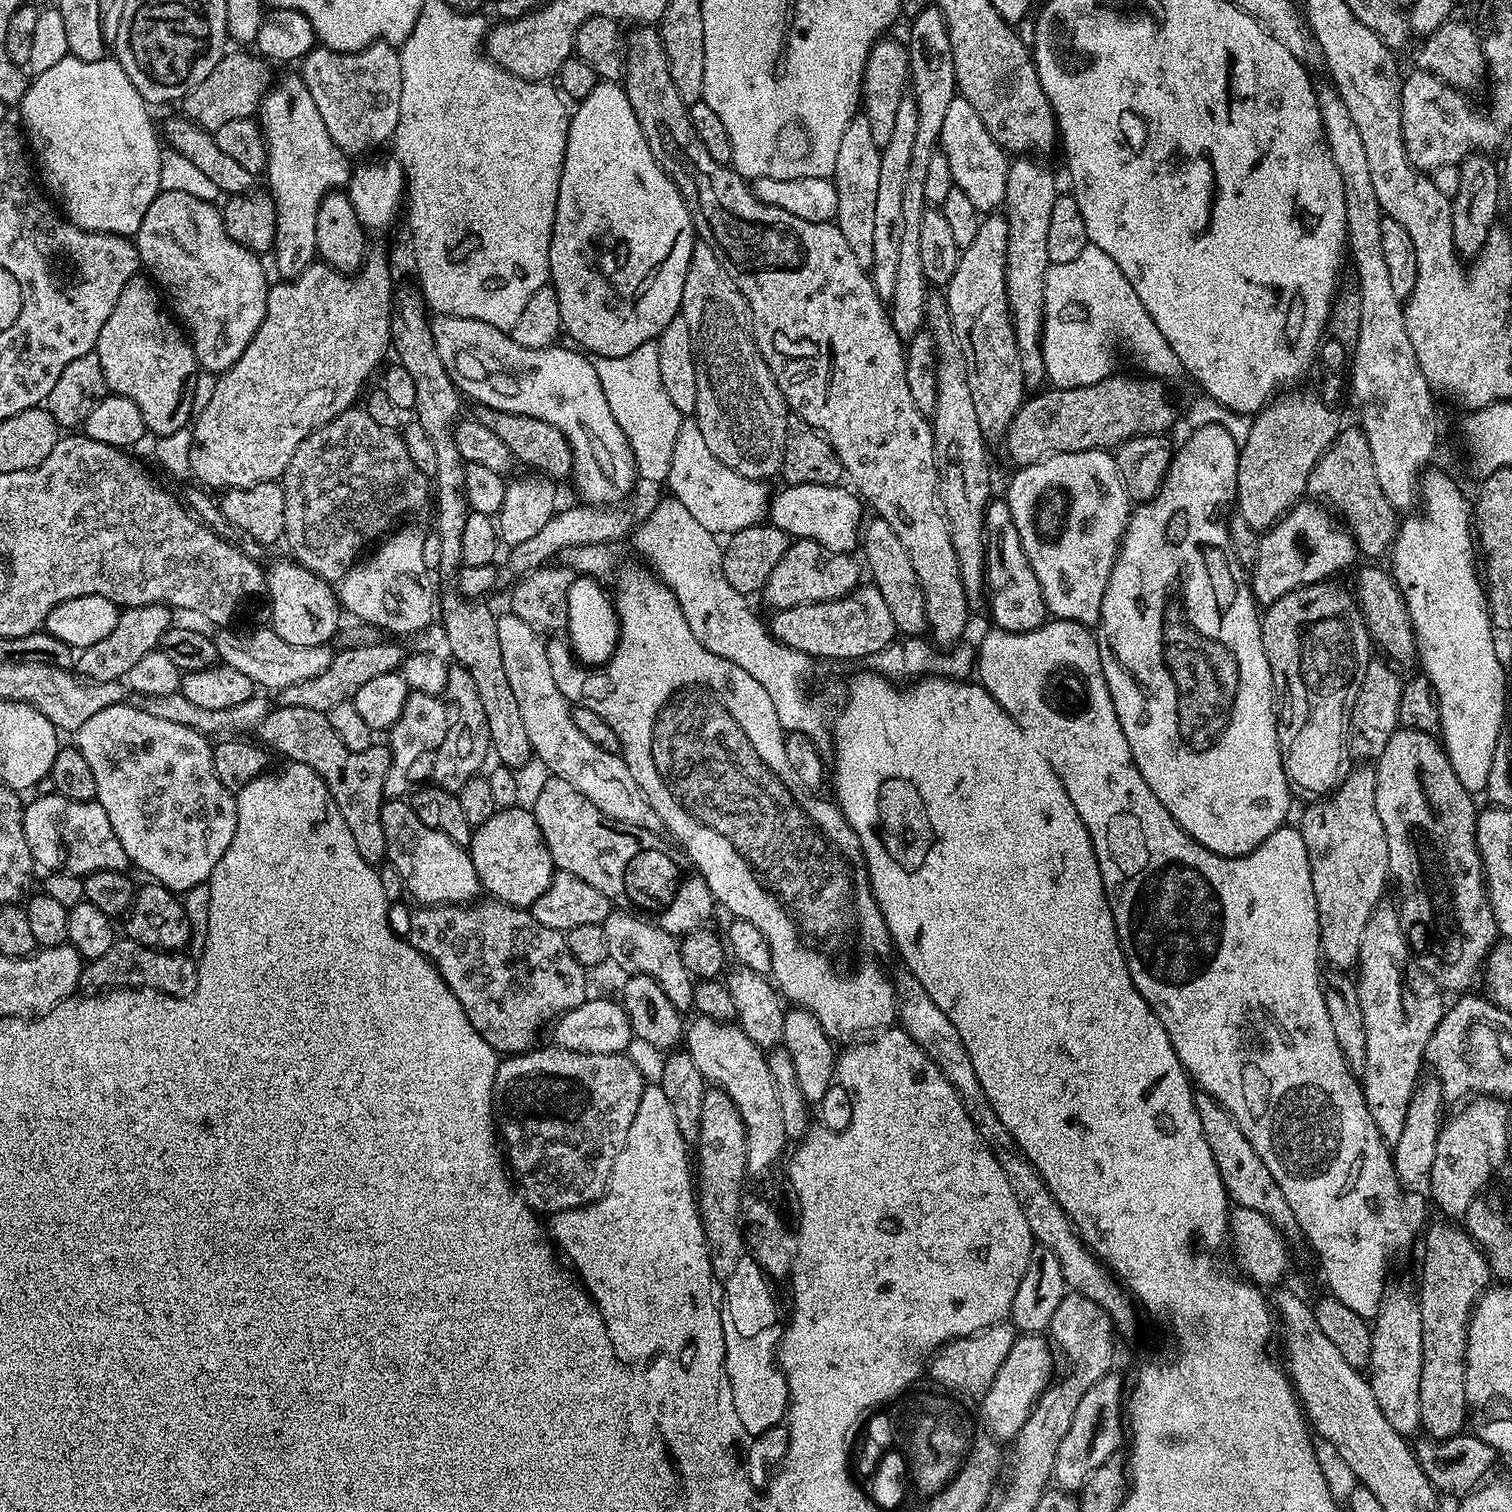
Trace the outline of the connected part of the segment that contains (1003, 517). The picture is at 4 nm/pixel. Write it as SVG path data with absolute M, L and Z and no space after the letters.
M993 498L988 501L984 515L984 535L986 537L986 604L992 607L992 620L1002 632L1032 632L1041 628L1049 619L1050 613L1038 574L1022 550L1022 538L1018 526L1014 526L1014 514L1010 514L1007 499Z

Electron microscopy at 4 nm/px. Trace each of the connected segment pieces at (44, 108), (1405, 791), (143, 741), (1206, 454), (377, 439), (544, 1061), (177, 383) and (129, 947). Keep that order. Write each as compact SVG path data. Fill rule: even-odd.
M70 54L62 58L58 66L50 66L50 70L39 73L35 78L37 80L33 79L24 91L18 111L19 123L26 133L43 187L50 196L52 191L51 199L64 207L63 215L77 228L85 232L109 232L112 236L135 237L146 210L150 210L150 202L154 202L156 195L161 192L159 160L162 140L157 125L156 128L152 125L149 105L142 94L138 94L134 82L130 82L126 70L122 70L115 58L82 62Z
M1397 727L1396 732L1390 738L1390 742L1386 742L1386 750L1382 750L1382 754L1375 761L1376 769L1376 793L1374 794L1374 802L1378 806L1378 818L1382 818L1382 830L1386 830L1386 850L1390 854L1390 862L1388 863L1388 875L1391 883L1396 884L1396 888L1400 891L1400 904L1398 903L1398 913L1400 916L1400 924L1404 930L1404 936L1408 940L1408 947L1424 963L1424 968L1441 984L1444 988L1449 988L1455 994L1464 994L1469 991L1468 988L1476 980L1476 975L1481 975L1482 969L1485 967L1488 959L1488 953L1496 947L1498 943L1498 933L1496 931L1496 922L1492 907L1488 901L1488 889L1484 882L1484 863L1480 861L1480 847L1476 844L1476 818L1478 815L1478 807L1474 801L1473 793L1468 792L1462 786L1462 782L1458 782L1458 774L1454 774L1454 770L1448 761L1448 754L1444 751L1441 741L1437 739L1432 732L1423 732L1417 728Z
M121 702L114 706L106 706L104 710L98 710L92 718L86 718L82 726L74 733L74 746L86 758L86 763L90 766L90 774L94 774L94 786L96 787L96 803L106 810L106 818L110 818L110 826L114 834L118 834L118 842L122 842L122 850L126 850L129 861L133 865L137 864L142 871L148 875L155 883L161 884L170 892L185 894L191 888L203 885L212 876L212 871L220 867L222 854L232 844L234 830L236 829L236 798L228 787L219 781L215 770L212 768L213 745L209 737L201 736L192 728L182 726L178 722L166 722L166 718L158 718L150 714L143 707L134 708L129 702Z
M1212 422L1205 423L1203 428L1195 429L1191 435L1180 449L1175 449L1156 497L1137 503L1131 509L1128 525L1120 540L1118 559L1114 562L1106 594L1102 598L1102 610L1094 628L1094 635L1100 651L1104 681L1114 702L1114 714L1118 714L1122 734L1126 734L1126 742L1130 746L1130 754L1142 778L1146 778L1146 786L1154 790L1154 798L1158 798L1158 802L1162 802L1162 806L1170 810L1174 822L1178 822L1178 826L1182 826L1182 830L1186 830L1190 838L1206 846L1206 850L1219 856L1245 856L1259 844L1266 842L1266 838L1270 838L1270 834L1274 834L1274 830L1281 828L1287 821L1284 819L1288 816L1293 793L1290 791L1284 773L1284 763L1280 757L1280 743L1276 733L1278 712L1274 707L1272 671L1260 633L1262 616L1258 611L1256 599L1252 597L1249 573L1229 547L1228 519L1236 502L1236 475L1240 457L1238 440L1235 440L1222 425Z
M353 406L347 408L342 414L338 414L329 424L324 424L316 432L311 432L308 437L298 446L298 450L294 450L294 458L290 458L290 466L286 466L282 477L284 486L284 497L286 498L286 522L284 523L283 543L288 543L291 559L300 564L306 570L313 572L315 576L322 577L323 580L329 582L339 582L344 575L351 570L353 564L363 553L363 548L367 546L371 540L379 541L384 535L383 532L391 526L395 520L400 520L403 516L408 516L411 512L420 512L424 508L424 503L430 500L430 480L422 474L422 470L418 470L418 466L414 466L414 462L410 462L410 454L406 454L406 446L404 445L403 435L395 428L387 428L386 426L378 426L378 422L374 422L374 418L370 418L370 414L363 407Z
M557 1046L544 1048L541 1052L536 1051L529 1050L501 1059L496 1065L496 1081L492 1087L492 1095L494 1108L498 1113L498 1136L502 1141L502 1152L506 1157L507 1167L515 1176L515 1187L524 1197L529 1208L541 1213L555 1214L567 1208L582 1208L586 1204L594 1204L603 1196L604 1188L608 1185L608 1179L614 1170L614 1158L618 1158L618 1154L624 1148L626 1134L630 1134L630 1122L634 1122L634 1114L638 1110L638 1102L644 1093L646 1079L644 1080L639 1066L631 1060L628 1054L572 1052L570 1049Z
M137 274L128 280L126 286L122 286L122 294L118 294L118 302L114 302L114 310L110 310L110 318L106 318L106 326L102 326L102 334L98 334L94 351L109 389L115 395L130 398L130 402L134 402L134 406L142 410L144 426L149 433L157 432L157 437L167 438L175 432L184 432L189 423L188 383L191 382L192 375L198 372L198 365L189 337L170 315L165 301L162 296L160 301L159 295L161 296L161 293L154 287L153 281L143 275Z
M117 938L102 958L91 961L83 969L82 984L88 990L111 990L113 988L151 988L168 996L189 996L196 985L197 961L183 951L166 952L159 948L147 948L127 938Z

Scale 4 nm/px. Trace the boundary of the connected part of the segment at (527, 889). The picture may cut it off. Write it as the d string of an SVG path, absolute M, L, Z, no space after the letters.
M524 806L501 808L481 824L475 825L472 840L466 851L474 862L474 870L480 879L481 889L491 899L512 904L515 908L531 909L534 901L542 898L542 894L546 894L554 875L552 855L542 838L542 830L538 830L538 822L534 814Z

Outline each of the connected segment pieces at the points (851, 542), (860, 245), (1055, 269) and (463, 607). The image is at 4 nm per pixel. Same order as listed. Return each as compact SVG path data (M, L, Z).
M800 483L785 485L777 495L769 501L768 520L776 528L782 529L789 537L795 539L814 540L824 547L825 551L853 553L860 544L862 536L861 497L843 485Z
M853 115L846 134L838 146L838 158L830 179L838 190L838 210L835 225L842 230L842 238L850 245L858 266L871 269L874 262L874 202L878 195L878 166L880 165L880 147L874 142L870 131L870 122L864 115Z
M1088 244L1071 262L1053 264L1046 274L1046 290L1044 291L1044 374L1047 383L1054 388L1077 388L1090 386L1094 382L1102 382L1113 375L1112 347L1121 340L1136 356L1141 356L1153 377L1161 381L1185 379L1186 373L1182 362L1170 350L1170 342L1166 342L1162 330L1154 326L1154 318L1146 314L1146 306L1142 306L1142 298L1134 294L1134 286L1126 282L1126 274L1118 270L1118 262L1098 250L1098 246Z
M452 590L438 600L438 620L444 623L444 640L452 651L452 656L459 667L464 668L474 678L474 687L478 690L483 713L489 726L491 751L505 768L520 770L520 767L534 753L530 738L526 738L526 725L522 723L522 713L518 711L518 701L510 690L506 679L506 666L502 666L502 645L498 643L497 613L479 608L479 603L469 602L459 591Z

